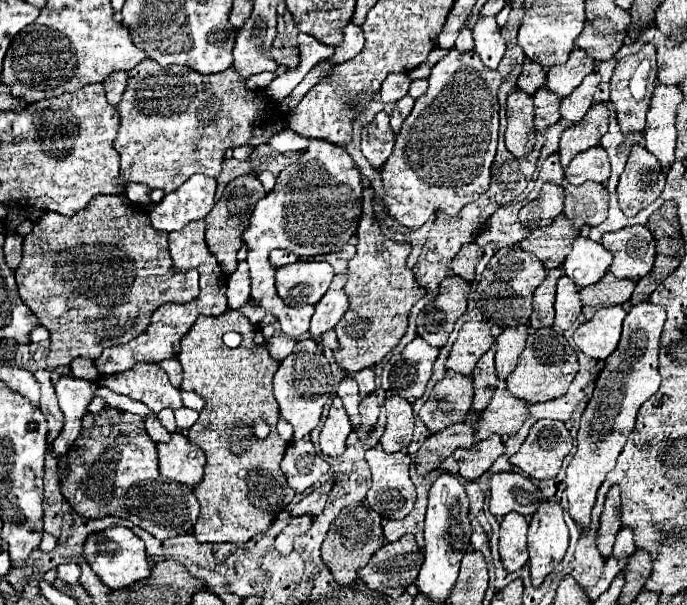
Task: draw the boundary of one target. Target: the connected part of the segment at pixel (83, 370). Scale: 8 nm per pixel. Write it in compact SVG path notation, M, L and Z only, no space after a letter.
M76 359L74 363L70 363L70 369L72 369L72 377L76 377L76 379L86 379L86 381L100 379L100 371L96 369L94 361L90 361L90 359Z

